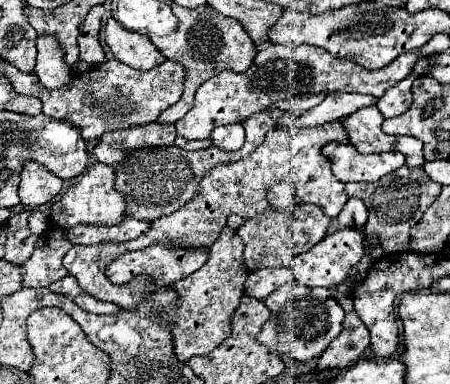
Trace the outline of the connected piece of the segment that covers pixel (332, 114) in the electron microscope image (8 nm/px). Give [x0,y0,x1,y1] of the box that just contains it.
[278,92,376,130]

